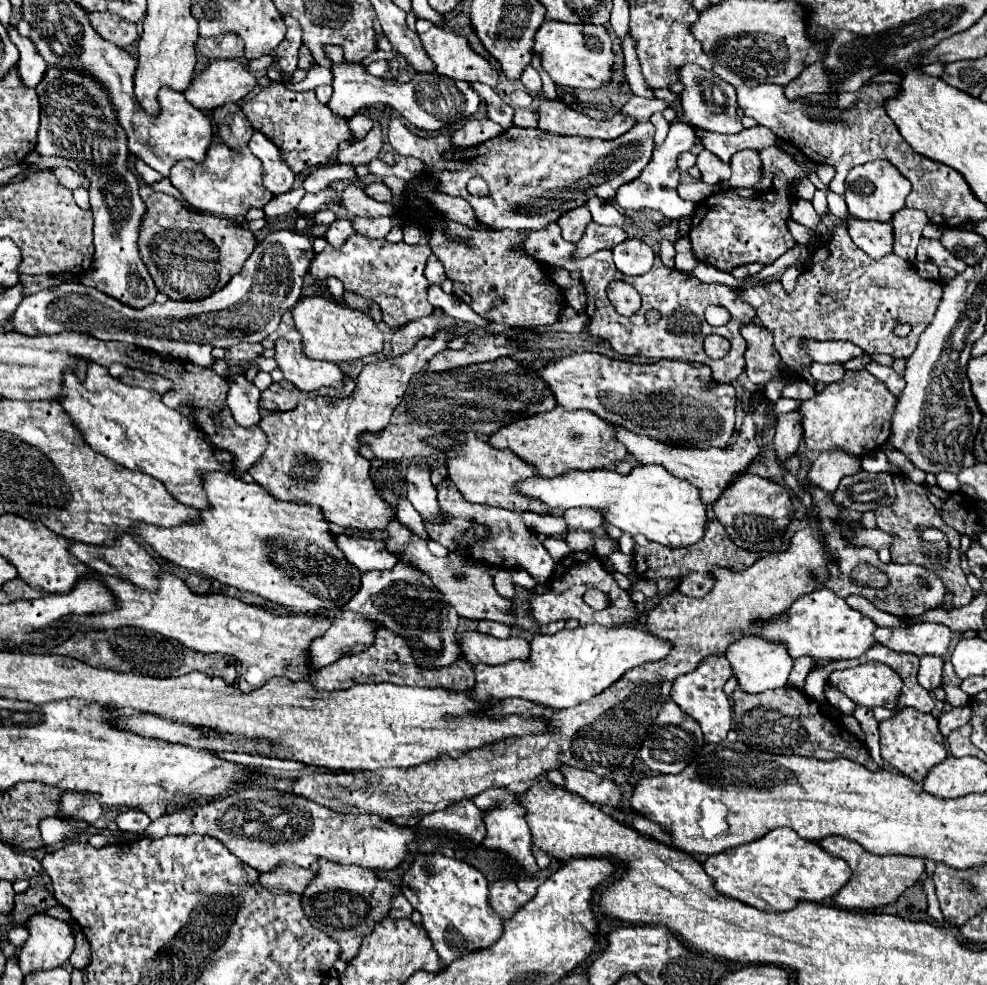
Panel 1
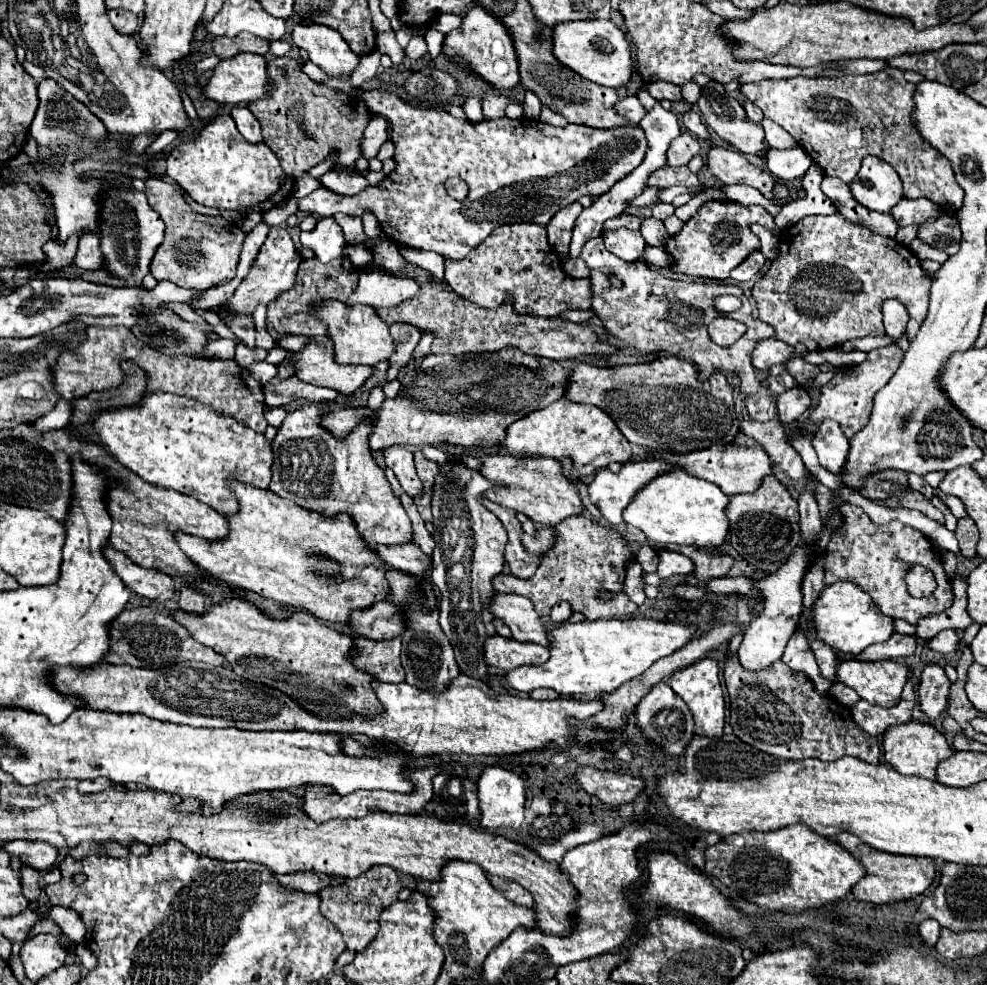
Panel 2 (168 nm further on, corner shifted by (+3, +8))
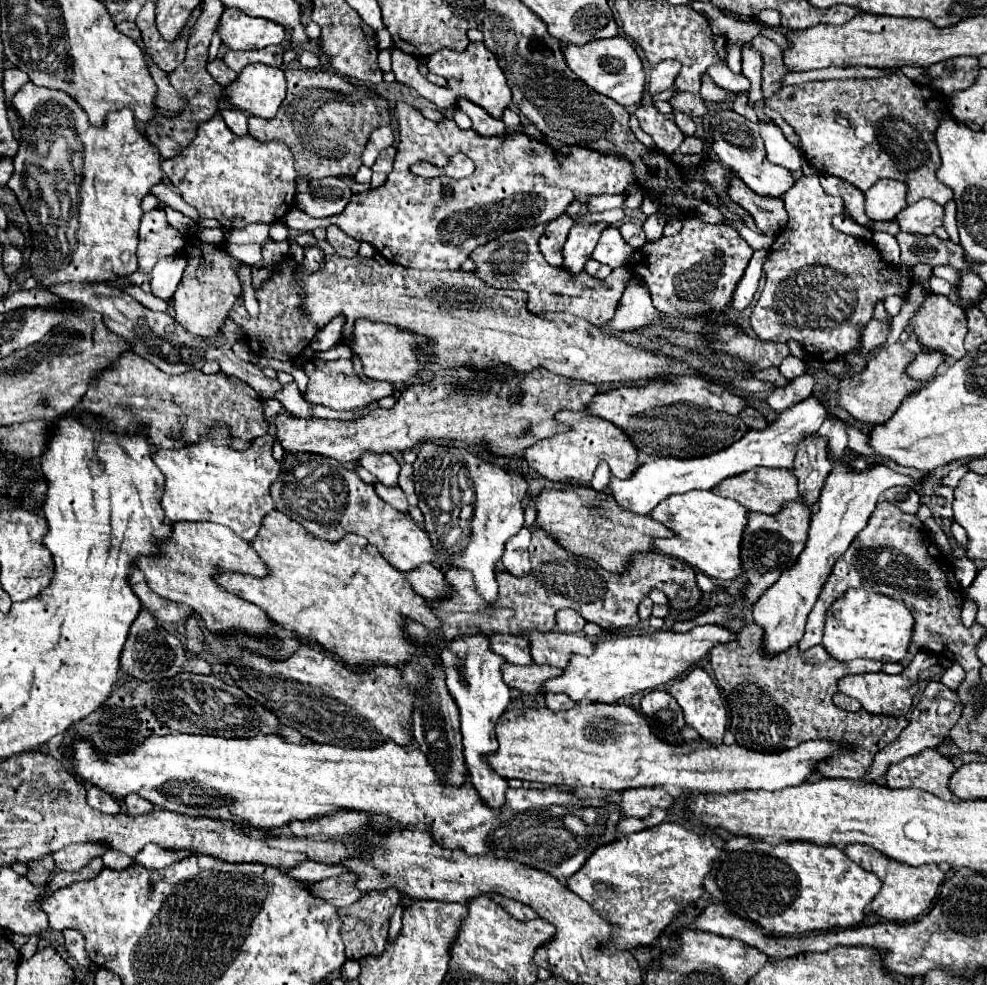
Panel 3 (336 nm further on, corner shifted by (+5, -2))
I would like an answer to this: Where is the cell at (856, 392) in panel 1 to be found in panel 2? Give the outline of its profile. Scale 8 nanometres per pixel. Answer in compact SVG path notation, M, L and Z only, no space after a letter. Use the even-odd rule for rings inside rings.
M893 344L893 346L871 350L867 354L867 360L861 362L861 364L857 364L857 366L839 368L839 372L833 376L833 380L821 388L819 406L813 408L811 418L813 420L833 418L833 420L837 420L841 424L845 436L847 438L853 438L859 430L863 430L867 426L869 416L871 416L871 410L873 410L873 396L895 374L895 370L901 364L901 358L903 358L903 350Z

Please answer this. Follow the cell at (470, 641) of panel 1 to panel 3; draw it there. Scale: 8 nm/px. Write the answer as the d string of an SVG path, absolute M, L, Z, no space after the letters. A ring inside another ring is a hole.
M505 662L501 666L503 672L503 682L507 686L513 686L517 690L523 692L531 692L531 694L539 694L539 686L543 684L543 680L555 678L559 676L563 670L547 666L547 664L527 664L527 666L515 666Z

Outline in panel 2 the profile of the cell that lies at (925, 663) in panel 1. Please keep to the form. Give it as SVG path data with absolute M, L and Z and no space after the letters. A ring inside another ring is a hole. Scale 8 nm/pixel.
M927 664L921 672L919 680L919 708L923 712L925 722L935 722L941 718L943 712L947 712L947 700L949 700L949 678L945 676L943 668L937 664Z

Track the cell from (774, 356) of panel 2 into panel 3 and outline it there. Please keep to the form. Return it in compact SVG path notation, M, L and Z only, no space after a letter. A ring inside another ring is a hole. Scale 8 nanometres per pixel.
M787 356L787 360L781 362L779 370L781 370L783 376L787 376L787 378L791 378L791 380L793 380L795 376L801 376L803 372L807 372L807 370L803 368L803 360L801 360L801 358L795 358L795 356Z

